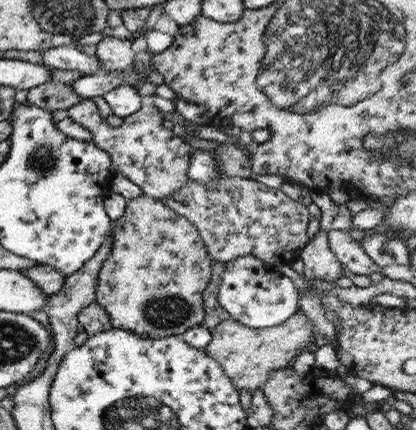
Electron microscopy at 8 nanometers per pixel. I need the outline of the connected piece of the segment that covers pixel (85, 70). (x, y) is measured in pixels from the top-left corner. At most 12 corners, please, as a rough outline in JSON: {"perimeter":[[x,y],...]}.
{"perimeter":[[73,44],[42,50],[43,65],[84,75],[106,73]]}

